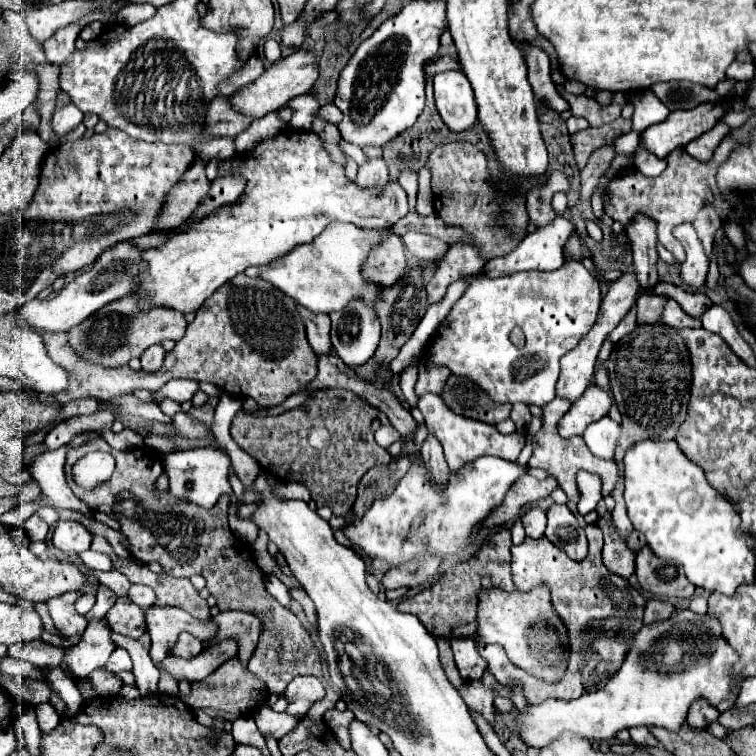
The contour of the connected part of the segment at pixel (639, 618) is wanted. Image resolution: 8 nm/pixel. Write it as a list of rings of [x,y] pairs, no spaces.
[[[589,524],[585,528],[589,546],[589,554],[583,562],[571,560],[563,550],[555,548],[545,536],[543,538],[525,538],[519,546],[511,548],[511,570],[513,582],[517,590],[531,592],[539,584],[545,584],[551,592],[551,604],[557,616],[563,620],[569,634],[569,666],[565,676],[549,684],[527,672],[515,668],[503,648],[497,644],[477,644],[477,652],[487,660],[489,672],[503,682],[505,686],[523,686],[525,704],[541,704],[543,700],[573,700],[583,692],[601,688],[605,680],[609,680],[621,666],[623,656],[627,652],[627,638],[633,632],[643,628],[643,606],[645,598],[621,576],[609,572],[602,561],[603,532],[597,524]]]

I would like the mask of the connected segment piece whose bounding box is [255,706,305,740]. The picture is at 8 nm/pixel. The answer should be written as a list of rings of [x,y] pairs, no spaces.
[[[263,706],[261,712],[259,712],[257,718],[255,718],[257,728],[261,730],[261,734],[263,734],[263,736],[273,734],[277,740],[283,738],[285,734],[289,734],[289,732],[291,732],[299,722],[303,722],[303,720],[305,720],[305,716],[303,716],[303,718],[297,718],[297,716],[291,716],[291,714],[287,714],[287,712],[275,712],[275,710],[269,708],[269,706]]]

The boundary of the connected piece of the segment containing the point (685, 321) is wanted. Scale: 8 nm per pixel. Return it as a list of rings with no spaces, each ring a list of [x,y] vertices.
[[[667,300],[665,308],[663,308],[663,316],[661,316],[661,322],[671,328],[671,330],[683,330],[683,328],[703,328],[701,320],[699,318],[691,318],[687,316],[681,306],[675,302],[675,300]]]

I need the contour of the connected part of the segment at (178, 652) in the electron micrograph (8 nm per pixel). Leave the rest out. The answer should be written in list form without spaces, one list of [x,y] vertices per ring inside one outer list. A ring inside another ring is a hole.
[[[183,632],[183,634],[179,636],[179,640],[177,640],[177,646],[173,648],[173,654],[175,654],[175,656],[181,656],[181,658],[193,658],[193,656],[197,656],[201,650],[203,650],[201,640],[195,638],[195,636],[191,636],[189,632]]]

